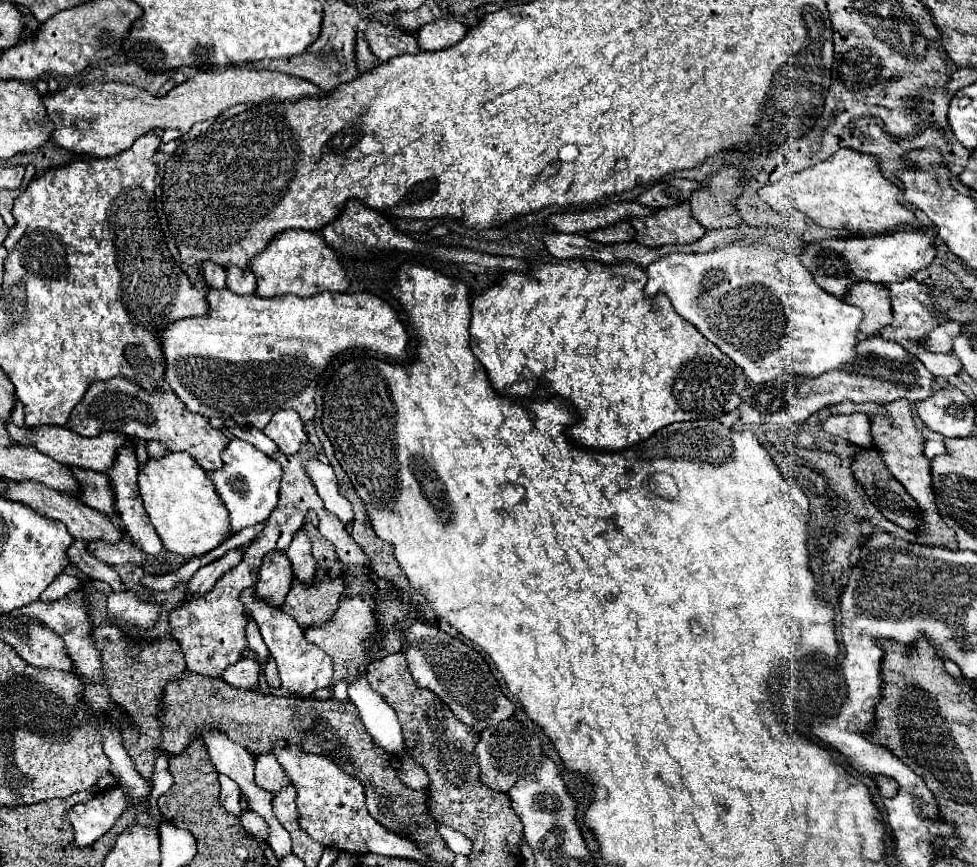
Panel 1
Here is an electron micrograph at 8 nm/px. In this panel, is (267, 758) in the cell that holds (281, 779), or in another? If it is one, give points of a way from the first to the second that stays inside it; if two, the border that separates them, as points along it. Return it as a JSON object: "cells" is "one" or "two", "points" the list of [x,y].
{"cells":"one","points":[[274,769]]}

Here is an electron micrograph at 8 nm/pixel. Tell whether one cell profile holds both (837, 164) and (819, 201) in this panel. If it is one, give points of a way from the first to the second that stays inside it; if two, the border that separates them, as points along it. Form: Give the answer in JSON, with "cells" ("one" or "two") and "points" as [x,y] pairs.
{"cells":"one","points":[[819,197]]}

